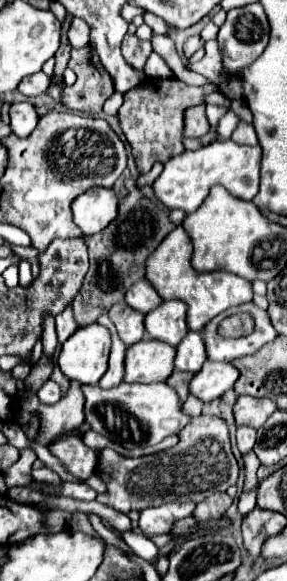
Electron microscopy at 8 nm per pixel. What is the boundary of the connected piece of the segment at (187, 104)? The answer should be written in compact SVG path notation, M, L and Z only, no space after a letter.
M176 77L170 79L144 79L138 87L124 93L124 105L118 111L122 133L132 147L132 155L136 159L138 171L146 173L152 169L156 161L166 163L168 159L180 155L182 147L182 127L186 109L200 105L206 93L212 93L212 85L192 87L182 83Z

